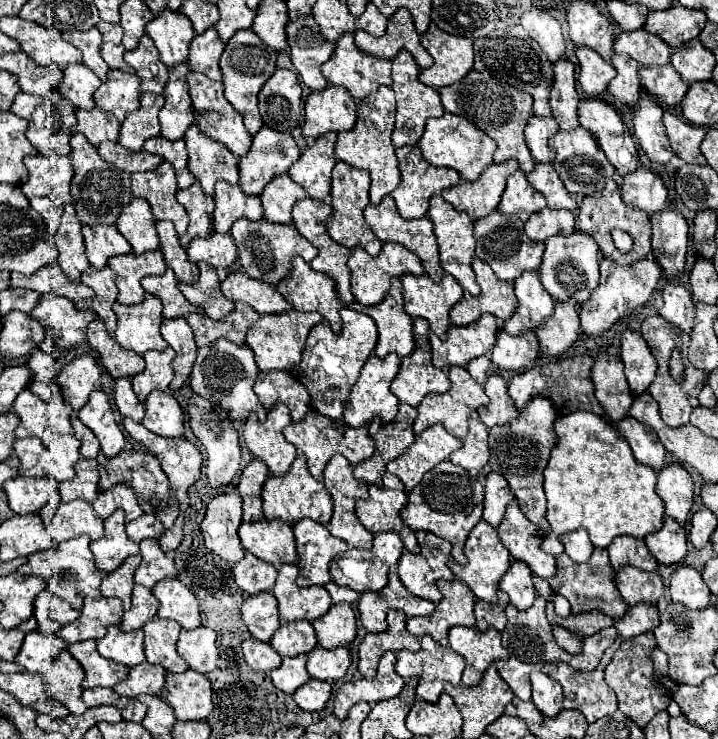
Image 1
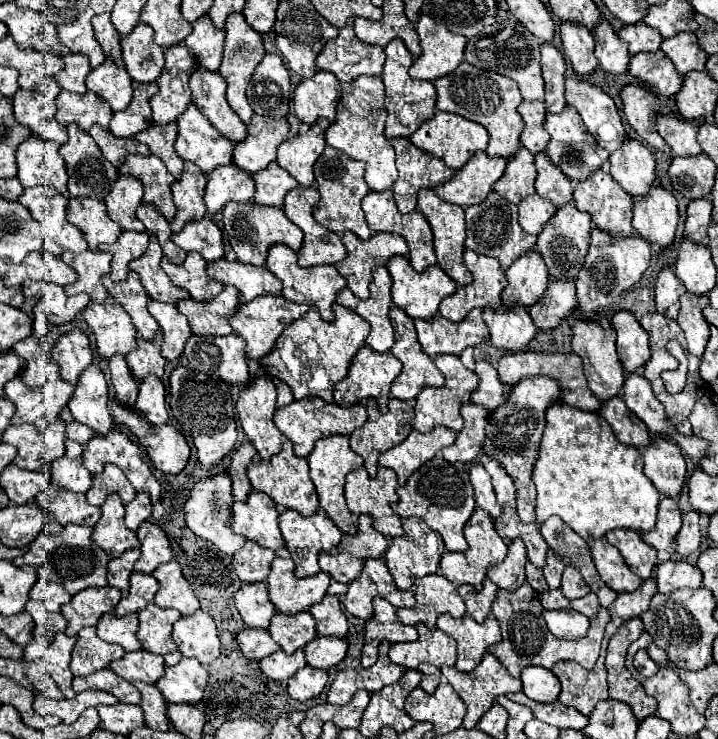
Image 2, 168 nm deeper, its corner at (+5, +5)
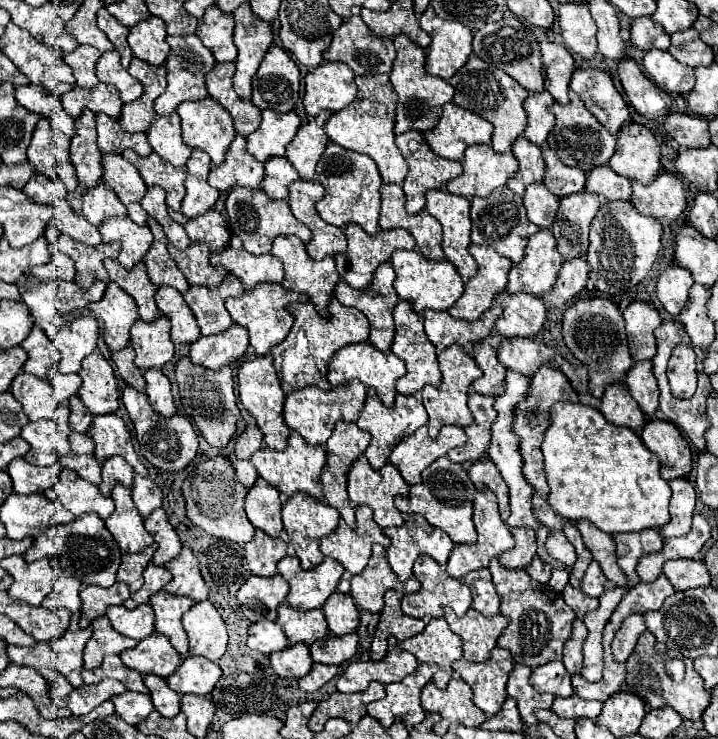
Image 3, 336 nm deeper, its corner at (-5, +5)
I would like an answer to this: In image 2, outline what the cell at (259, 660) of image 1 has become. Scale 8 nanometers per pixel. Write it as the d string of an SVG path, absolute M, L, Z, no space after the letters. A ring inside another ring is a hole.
M244 628L242 632L238 632L236 640L238 640L242 654L246 658L252 658L252 660L262 660L268 654L274 654L276 650L280 650L280 646L276 646L276 642L268 634L268 630Z

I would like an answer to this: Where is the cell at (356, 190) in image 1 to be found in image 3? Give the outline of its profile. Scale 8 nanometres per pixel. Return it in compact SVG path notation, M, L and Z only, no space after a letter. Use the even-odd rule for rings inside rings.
M330 142L318 160L316 174L326 190L326 196L320 202L316 202L316 210L328 224L344 228L348 222L354 222L362 226L368 234L378 232L378 210L380 210L378 190L382 178L370 156L360 152L350 152L340 144Z

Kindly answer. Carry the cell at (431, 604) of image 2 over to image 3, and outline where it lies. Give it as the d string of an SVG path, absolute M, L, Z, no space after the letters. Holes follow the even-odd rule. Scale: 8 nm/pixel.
M418 556L418 560L414 562L414 576L420 580L422 588L414 594L406 594L400 600L400 608L404 614L414 616L414 618L440 618L442 616L442 608L450 606L458 616L466 614L466 610L472 606L472 596L468 586L462 580L450 578L444 570L444 566L440 566L438 562L434 562L430 556Z

